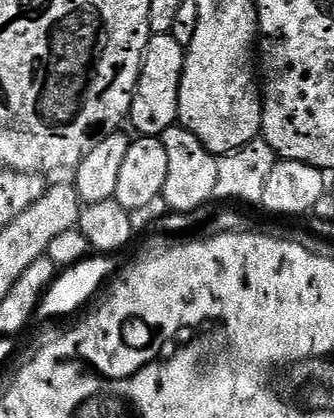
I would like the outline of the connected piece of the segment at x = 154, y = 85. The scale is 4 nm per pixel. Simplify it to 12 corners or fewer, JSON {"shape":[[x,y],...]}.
{"shape":[[150,34],[127,116],[141,137],[178,122],[186,48]]}

